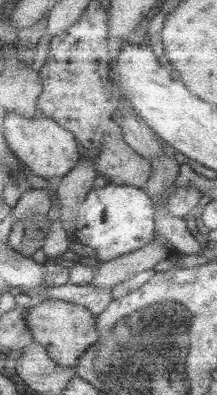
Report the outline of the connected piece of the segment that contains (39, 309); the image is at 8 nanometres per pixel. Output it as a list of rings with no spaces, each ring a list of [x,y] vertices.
[[[52,299],[30,306],[24,312],[24,323],[30,331],[31,340],[42,346],[47,352],[48,359],[58,366],[72,368],[86,348],[98,338],[94,328],[94,318],[95,316],[82,305]]]

